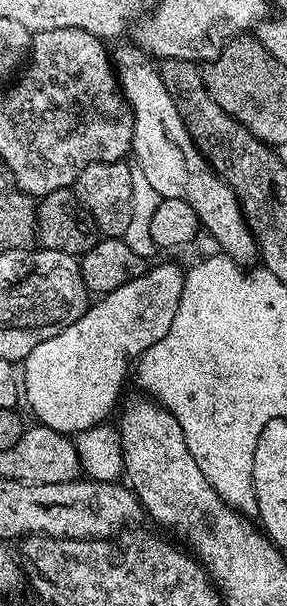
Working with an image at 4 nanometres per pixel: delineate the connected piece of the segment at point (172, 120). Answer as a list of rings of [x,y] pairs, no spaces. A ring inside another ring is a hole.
[[[134,44],[119,46],[113,50],[113,66],[117,71],[117,85],[129,103],[133,128],[131,154],[139,161],[136,162],[137,169],[145,172],[145,178],[153,184],[153,192],[157,192],[160,199],[172,197],[185,200],[199,217],[202,229],[215,237],[219,245],[216,247],[235,262],[248,264],[256,261],[255,237],[243,218],[235,189],[207,163],[195,146],[181,120],[181,112],[177,112],[177,104],[173,104],[161,80],[159,67],[152,55]]]

